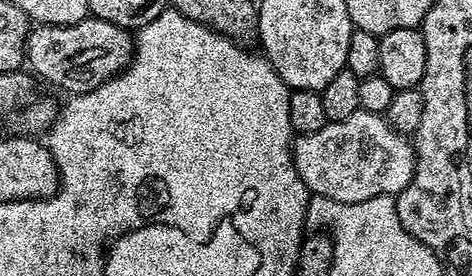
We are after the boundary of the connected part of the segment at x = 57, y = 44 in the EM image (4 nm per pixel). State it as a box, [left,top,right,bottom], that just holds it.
[25,16,135,95]

